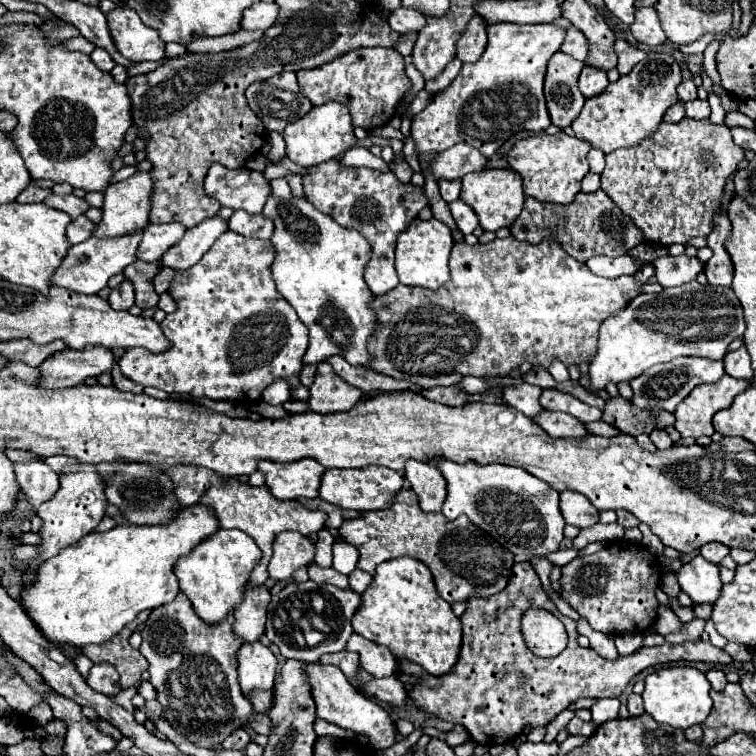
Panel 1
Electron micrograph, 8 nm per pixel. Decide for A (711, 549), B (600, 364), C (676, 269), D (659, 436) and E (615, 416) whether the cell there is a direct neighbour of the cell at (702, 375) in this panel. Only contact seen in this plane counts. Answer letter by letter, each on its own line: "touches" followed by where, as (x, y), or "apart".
A: apart
B: touches (673, 359)
C: apart
D: apart
E: touches (648, 408)

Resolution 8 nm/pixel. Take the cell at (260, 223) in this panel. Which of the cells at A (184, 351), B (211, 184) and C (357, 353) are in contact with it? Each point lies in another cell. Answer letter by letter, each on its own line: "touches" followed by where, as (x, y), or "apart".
A: touches (248, 237)
B: touches (247, 211)
C: touches (270, 221)

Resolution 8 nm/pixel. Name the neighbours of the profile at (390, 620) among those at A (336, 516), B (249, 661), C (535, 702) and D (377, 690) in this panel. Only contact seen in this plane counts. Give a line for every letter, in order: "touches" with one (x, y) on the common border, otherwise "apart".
A: apart
B: apart
C: touches (452, 666)
D: apart

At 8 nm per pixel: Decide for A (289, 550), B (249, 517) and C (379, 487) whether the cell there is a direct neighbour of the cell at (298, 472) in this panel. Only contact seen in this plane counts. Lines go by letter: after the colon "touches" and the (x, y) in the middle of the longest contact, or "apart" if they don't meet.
A: apart
B: touches (277, 497)
C: touches (320, 482)

